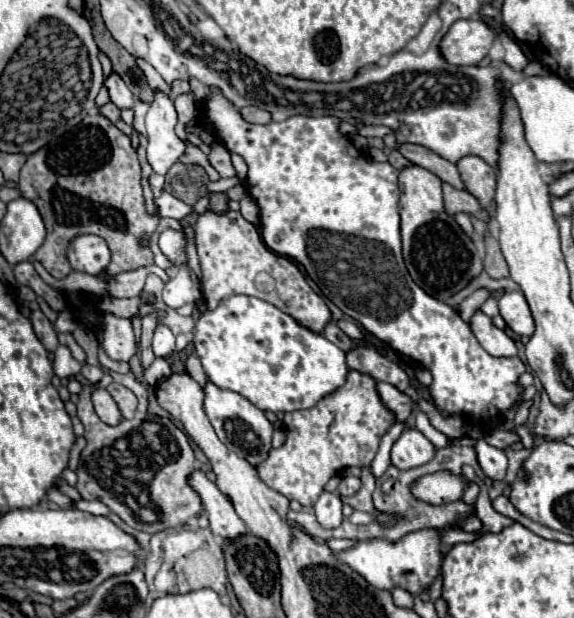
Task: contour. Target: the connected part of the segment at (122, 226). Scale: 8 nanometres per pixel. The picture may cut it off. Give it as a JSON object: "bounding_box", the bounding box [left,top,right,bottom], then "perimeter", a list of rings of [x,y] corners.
{"bounding_box":[19,115,159,279],"perimeter":[[[87,115],[73,131],[71,135],[61,143],[49,143],[47,147],[41,147],[35,151],[35,155],[29,155],[19,179],[19,191],[25,199],[33,201],[39,209],[47,237],[45,243],[37,249],[33,255],[35,261],[39,261],[53,277],[63,279],[71,273],[69,261],[67,261],[67,249],[71,245],[71,239],[77,235],[99,235],[105,239],[109,251],[111,251],[111,263],[107,265],[105,275],[115,277],[123,271],[135,271],[139,267],[153,263],[153,253],[147,245],[141,245],[141,241],[149,241],[151,233],[159,225],[159,215],[151,215],[145,209],[143,199],[143,187],[141,187],[141,167],[137,153],[131,147],[131,139],[123,135],[107,117],[103,115]]]}

